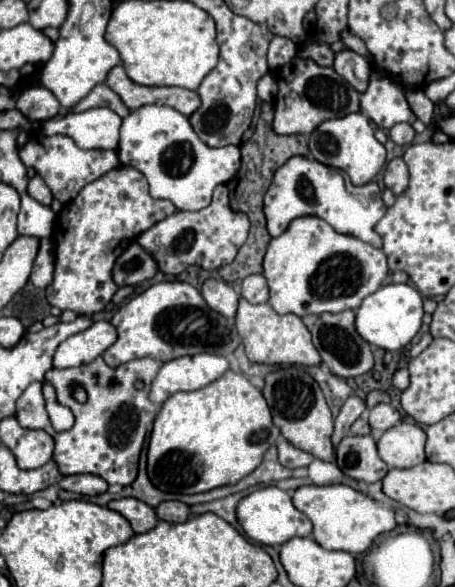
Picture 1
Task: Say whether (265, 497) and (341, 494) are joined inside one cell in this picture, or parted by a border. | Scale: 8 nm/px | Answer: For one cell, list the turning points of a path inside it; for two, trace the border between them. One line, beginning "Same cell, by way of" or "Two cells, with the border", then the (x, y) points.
Two cells, with the border (292, 494), (294, 506), (312, 521), (313, 537)

